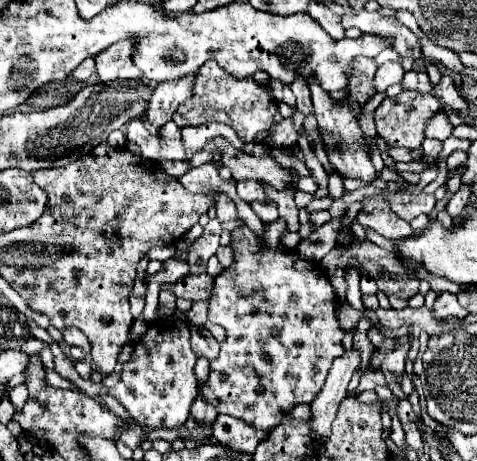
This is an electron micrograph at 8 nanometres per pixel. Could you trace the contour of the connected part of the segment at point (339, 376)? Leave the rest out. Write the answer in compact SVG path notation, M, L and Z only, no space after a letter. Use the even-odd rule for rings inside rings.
M349 348L343 356L333 360L325 386L311 402L311 410L313 410L311 424L313 424L315 440L321 442L325 436L329 436L329 428L331 428L331 422L335 420L339 402L345 398L347 384L349 384L353 372L359 368L359 364L361 364L359 352L353 348Z

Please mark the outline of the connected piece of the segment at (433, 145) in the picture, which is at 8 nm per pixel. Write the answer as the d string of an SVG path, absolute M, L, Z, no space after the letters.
M425 138L425 142L423 142L423 160L427 160L429 164L435 164L439 152L441 152L441 142L433 140L433 138Z

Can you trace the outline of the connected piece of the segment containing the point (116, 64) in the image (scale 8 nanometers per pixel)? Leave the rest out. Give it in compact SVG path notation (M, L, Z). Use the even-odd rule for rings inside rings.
M127 38L115 42L105 52L101 52L97 62L97 74L101 82L113 80L143 80L143 72L133 64L133 52L137 48L137 38Z

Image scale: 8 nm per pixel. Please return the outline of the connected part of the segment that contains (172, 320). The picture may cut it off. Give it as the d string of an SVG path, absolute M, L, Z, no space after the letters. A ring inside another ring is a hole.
M163 316L149 324L147 332L135 342L131 360L123 366L121 380L109 388L109 394L117 398L131 420L121 420L121 428L127 430L129 422L143 428L181 428L189 418L189 408L197 398L197 378L193 366L197 354L189 342L189 324L177 316Z

